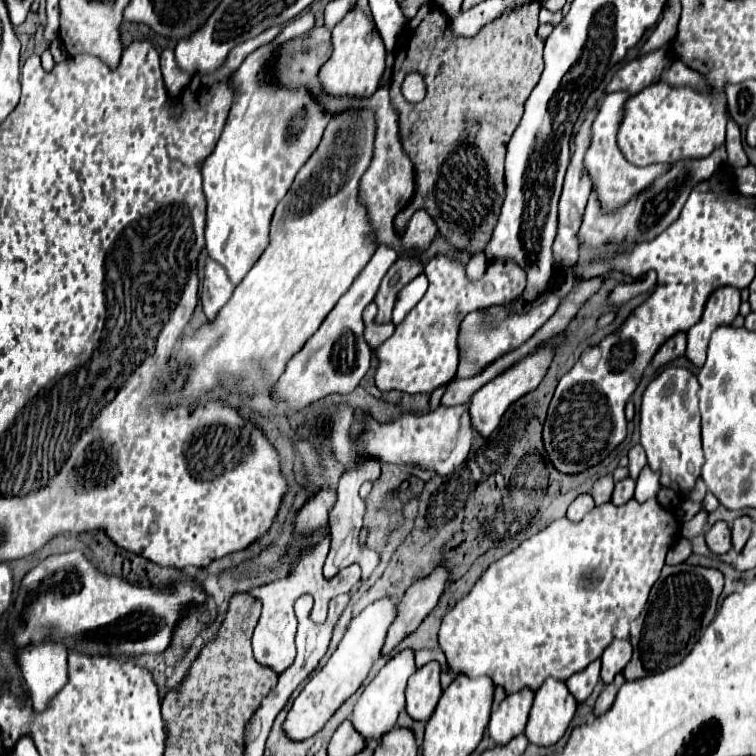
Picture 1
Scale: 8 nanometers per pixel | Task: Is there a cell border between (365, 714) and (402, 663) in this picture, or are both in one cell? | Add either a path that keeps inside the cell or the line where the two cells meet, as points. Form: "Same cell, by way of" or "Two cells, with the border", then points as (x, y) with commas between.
Same cell, by way of (386, 690)

